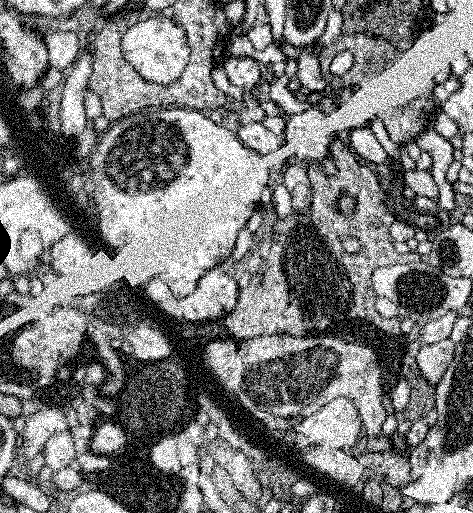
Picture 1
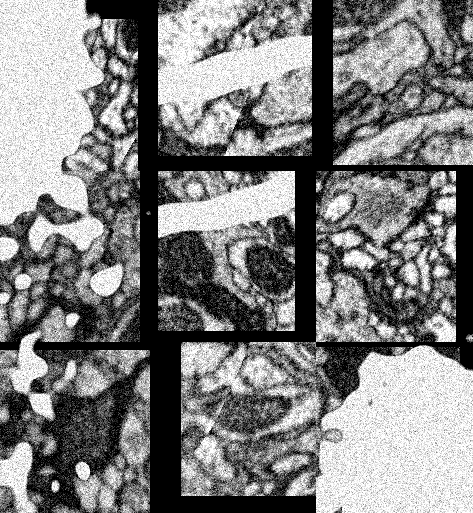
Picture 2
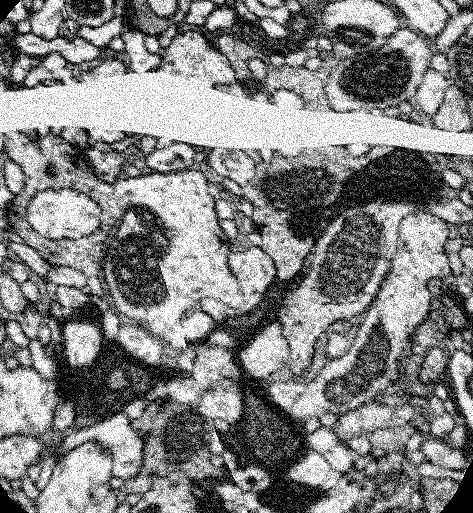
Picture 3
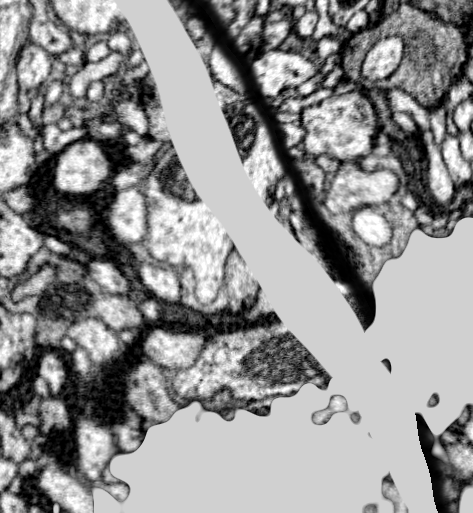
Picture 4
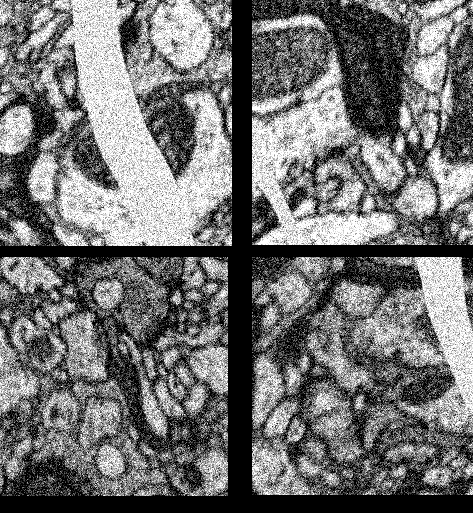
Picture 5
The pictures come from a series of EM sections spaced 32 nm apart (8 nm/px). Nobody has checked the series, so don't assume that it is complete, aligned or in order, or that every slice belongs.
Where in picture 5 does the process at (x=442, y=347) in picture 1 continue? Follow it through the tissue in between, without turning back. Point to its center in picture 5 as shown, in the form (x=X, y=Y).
(x=430, y=72)

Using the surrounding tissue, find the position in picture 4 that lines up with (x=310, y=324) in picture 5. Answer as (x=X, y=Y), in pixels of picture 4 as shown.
(x=124, y=378)

